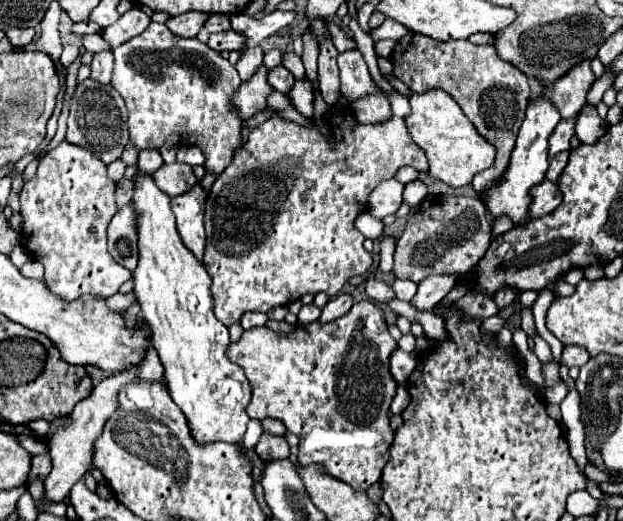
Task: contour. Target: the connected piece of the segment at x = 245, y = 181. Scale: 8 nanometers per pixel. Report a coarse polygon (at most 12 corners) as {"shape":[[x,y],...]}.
{"shape":[[270,117],[206,199],[226,327],[372,265],[354,227],[404,119]]}

